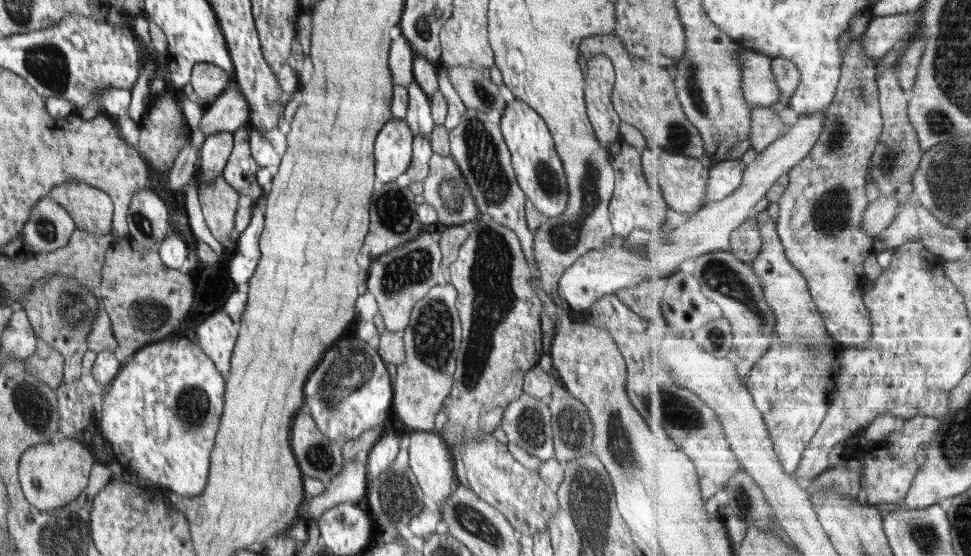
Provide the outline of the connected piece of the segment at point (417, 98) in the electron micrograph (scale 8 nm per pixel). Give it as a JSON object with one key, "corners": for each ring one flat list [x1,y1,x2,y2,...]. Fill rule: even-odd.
{"corners":[[412,81,407,86,407,91,409,105,405,121,413,132,413,136,423,134,428,137,436,125,431,115,431,99,416,81]]}

